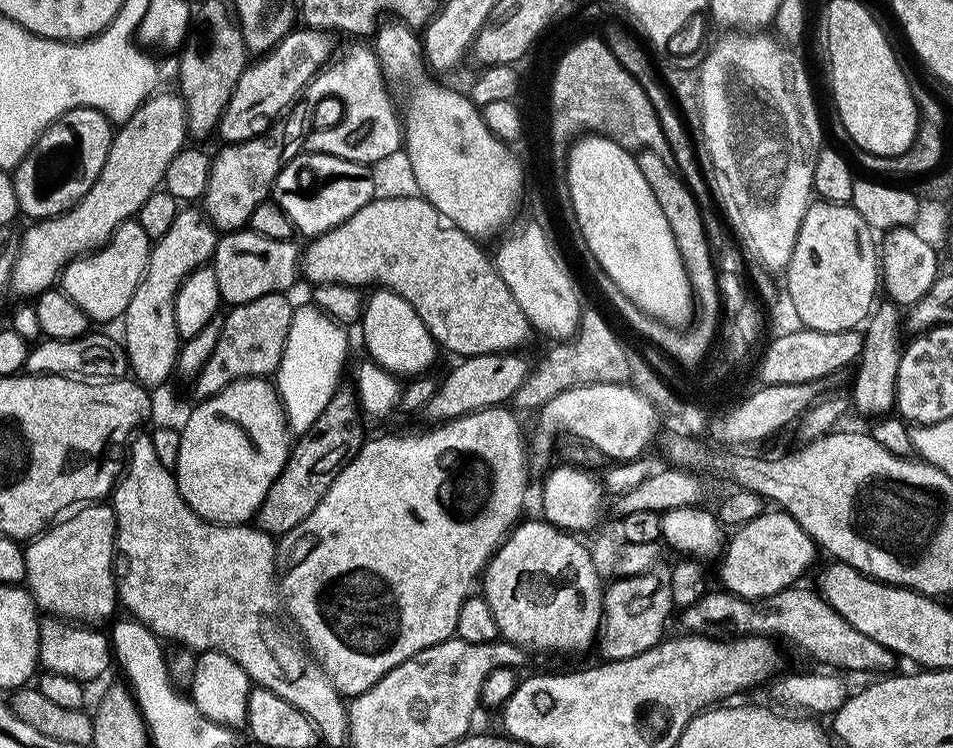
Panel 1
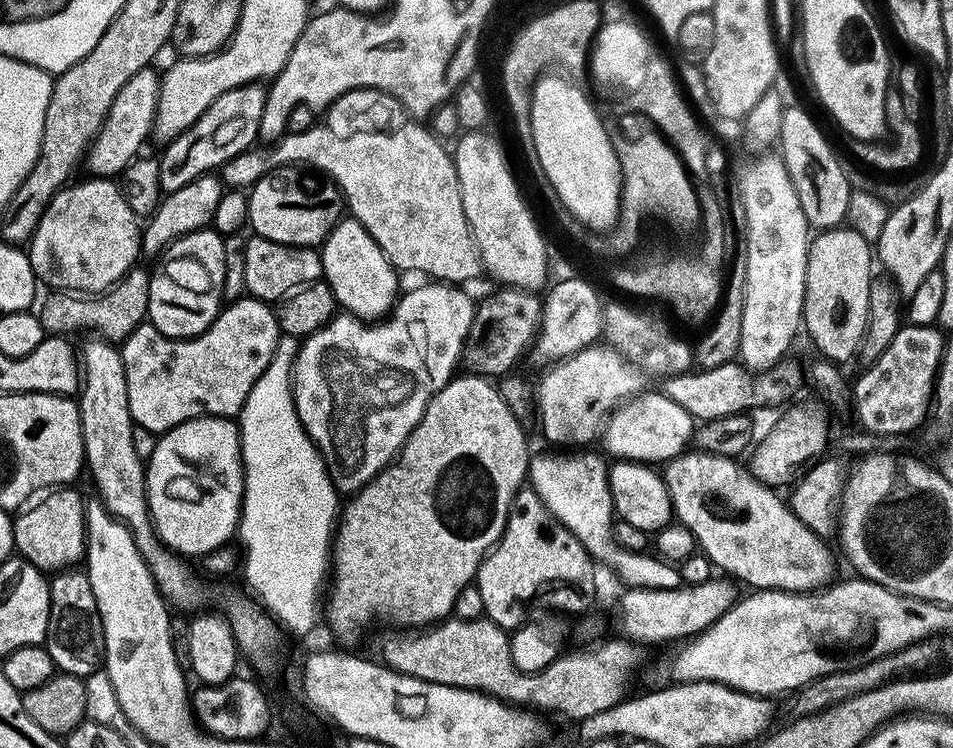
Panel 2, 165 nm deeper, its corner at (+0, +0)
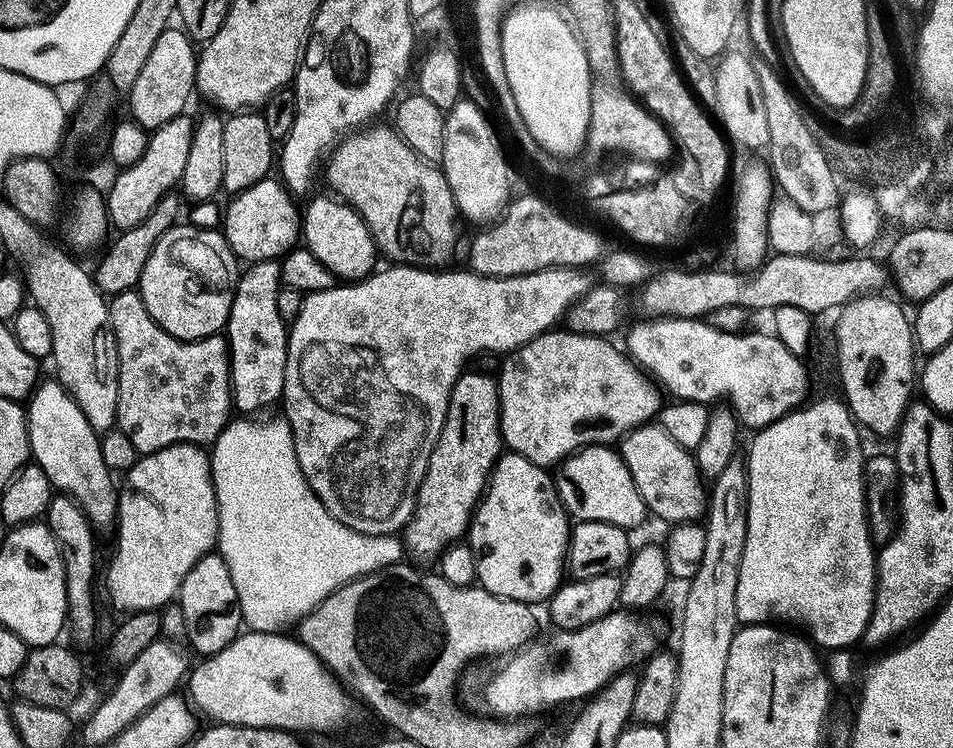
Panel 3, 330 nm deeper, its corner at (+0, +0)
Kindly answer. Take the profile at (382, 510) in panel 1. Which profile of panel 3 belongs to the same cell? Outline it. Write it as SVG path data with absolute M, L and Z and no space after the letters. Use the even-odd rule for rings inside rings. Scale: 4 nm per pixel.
M471 372L461 376L454 386L446 426L427 457L416 514L406 529L407 551L424 560L435 561L447 548L469 535L472 517L488 491L492 471L506 452L504 435L500 432L499 383L493 377L491 380L480 372Z

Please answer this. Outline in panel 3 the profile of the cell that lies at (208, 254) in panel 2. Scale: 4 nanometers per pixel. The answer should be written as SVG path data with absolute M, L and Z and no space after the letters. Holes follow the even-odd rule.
M177 226L168 231L162 242L158 242L154 254L150 254L138 291L146 310L162 330L179 340L205 340L207 336L219 336L227 329L241 275L241 261L233 254L223 231Z

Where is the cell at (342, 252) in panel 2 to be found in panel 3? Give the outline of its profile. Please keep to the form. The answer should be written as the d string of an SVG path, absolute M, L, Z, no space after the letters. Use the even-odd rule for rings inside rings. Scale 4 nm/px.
M335 195L320 196L302 216L302 240L308 251L344 282L368 279L377 271L378 249L364 218L350 203Z

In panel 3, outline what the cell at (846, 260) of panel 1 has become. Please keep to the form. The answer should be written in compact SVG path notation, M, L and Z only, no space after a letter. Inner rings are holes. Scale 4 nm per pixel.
M880 294L867 298L857 298L851 304L845 304L839 313L840 321L836 324L836 360L840 363L840 382L844 386L843 399L852 410L856 423L861 429L873 432L876 436L895 437L900 431L910 405L913 403L912 387L918 384L918 364L916 368L916 337L914 324L892 300L883 300Z

